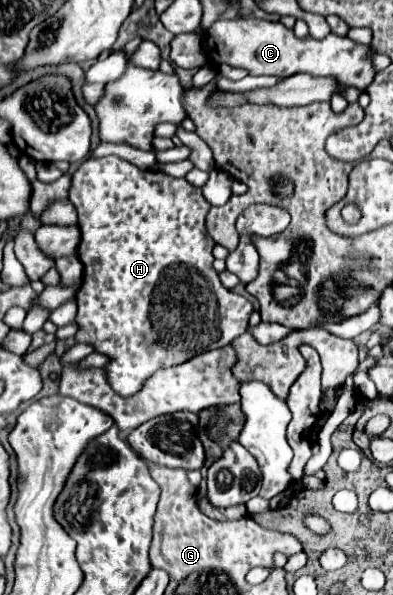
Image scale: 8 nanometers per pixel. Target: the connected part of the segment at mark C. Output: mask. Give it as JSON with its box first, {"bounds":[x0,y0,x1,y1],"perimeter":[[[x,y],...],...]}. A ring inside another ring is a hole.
{"bounds":[204,18,376,92],"perimeter":[[[258,18],[218,20],[206,30],[204,44],[208,52],[208,62],[214,66],[230,64],[246,68],[252,76],[272,74],[282,78],[296,72],[306,72],[310,76],[332,76],[338,82],[338,92],[344,92],[350,86],[366,90],[376,74],[370,60],[370,54],[374,52],[372,46],[356,44],[348,36],[336,34],[328,34],[324,40],[314,40],[312,36],[298,40],[294,32],[284,28],[280,22],[266,22]]]}

